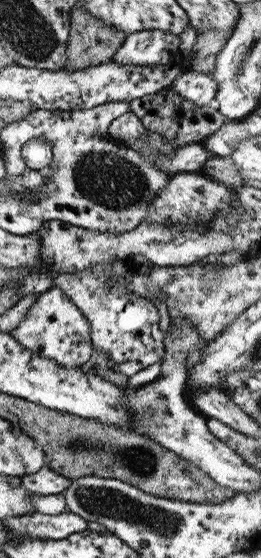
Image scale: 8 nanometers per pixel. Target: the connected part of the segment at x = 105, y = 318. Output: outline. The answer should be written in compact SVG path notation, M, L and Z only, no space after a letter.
M115 259L110 263L99 263L92 269L55 275L52 286L69 296L90 324L92 350L102 350L108 354L108 358L117 365L117 370L125 377L131 377L160 362L164 355L164 332L159 329L159 315L153 302L110 285L110 278L114 278L114 274L126 272L127 262Z

